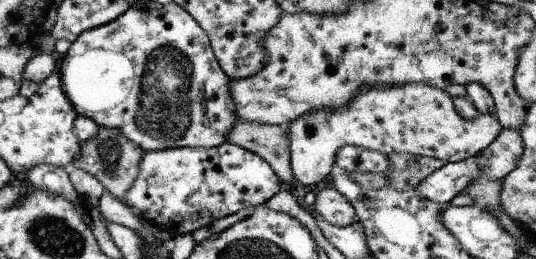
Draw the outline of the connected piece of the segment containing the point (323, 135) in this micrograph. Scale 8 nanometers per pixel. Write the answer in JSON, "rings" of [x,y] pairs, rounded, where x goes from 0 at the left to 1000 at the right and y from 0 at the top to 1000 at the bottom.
{"rings":[[[791,320],[675,336],[675,351],[668,351],[646,413],[634,413],[634,429],[597,421],[590,436],[563,444],[534,486],[545,668],[560,741],[614,683],[631,575],[638,564],[672,564],[716,598],[799,602],[834,633],[894,595],[937,506],[925,444],[896,440],[892,459],[873,467],[851,429],[843,375],[830,344],[810,344]]]}

